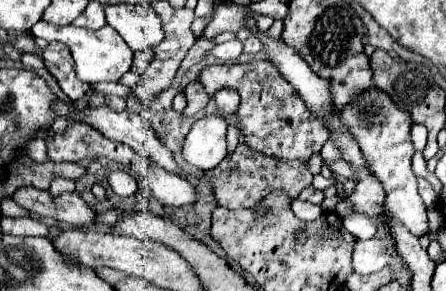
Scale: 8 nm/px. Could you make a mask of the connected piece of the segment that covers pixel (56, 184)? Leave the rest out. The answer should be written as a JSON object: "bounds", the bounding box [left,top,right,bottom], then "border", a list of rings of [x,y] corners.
{"bounds":[49,177,75,197],"border":[[[63,177],[53,179],[53,183],[51,183],[51,187],[49,187],[49,193],[51,193],[53,197],[59,197],[59,195],[71,193],[71,191],[75,191],[75,181],[73,181],[73,179],[63,179]]]}

